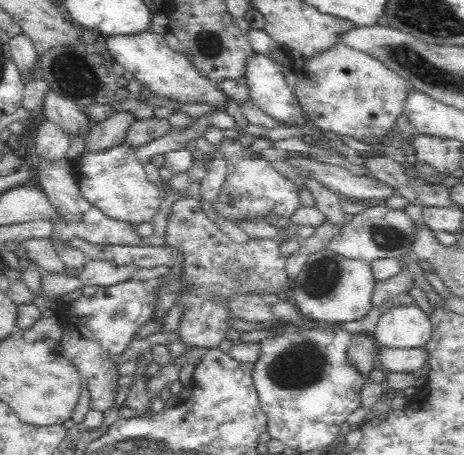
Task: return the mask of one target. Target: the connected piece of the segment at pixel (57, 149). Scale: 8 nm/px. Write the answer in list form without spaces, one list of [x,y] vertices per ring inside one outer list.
[[[44,121],[35,130],[35,149],[39,158],[58,160],[68,152],[68,133],[52,121]]]

